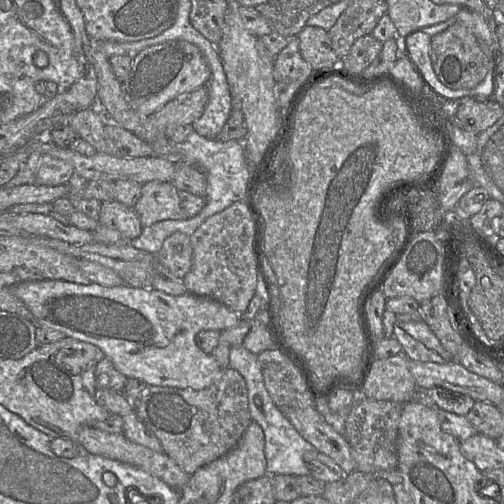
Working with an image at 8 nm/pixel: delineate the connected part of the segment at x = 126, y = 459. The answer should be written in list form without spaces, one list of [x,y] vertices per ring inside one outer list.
[[[84,425],[79,428],[77,438],[79,444],[83,446],[84,451],[142,469],[159,478],[176,491],[180,491],[190,480],[191,475],[183,471],[164,451],[156,452],[146,446],[137,444],[127,439],[123,433],[109,433],[94,426]]]

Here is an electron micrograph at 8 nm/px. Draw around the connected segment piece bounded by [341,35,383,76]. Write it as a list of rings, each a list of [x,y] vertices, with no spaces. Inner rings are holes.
[[[373,35],[358,38],[349,54],[341,60],[346,72],[352,76],[359,76],[380,54],[382,45],[383,43]]]

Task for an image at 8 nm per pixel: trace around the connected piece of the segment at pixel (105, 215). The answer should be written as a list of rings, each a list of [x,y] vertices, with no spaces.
[[[116,200],[102,203],[98,222],[119,231],[123,242],[138,238],[143,230],[134,207],[127,207]]]

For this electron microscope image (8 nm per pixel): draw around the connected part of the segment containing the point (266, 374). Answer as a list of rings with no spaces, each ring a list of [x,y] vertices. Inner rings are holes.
[[[268,349],[257,354],[264,385],[273,403],[280,409],[315,407],[297,367],[279,350]]]

